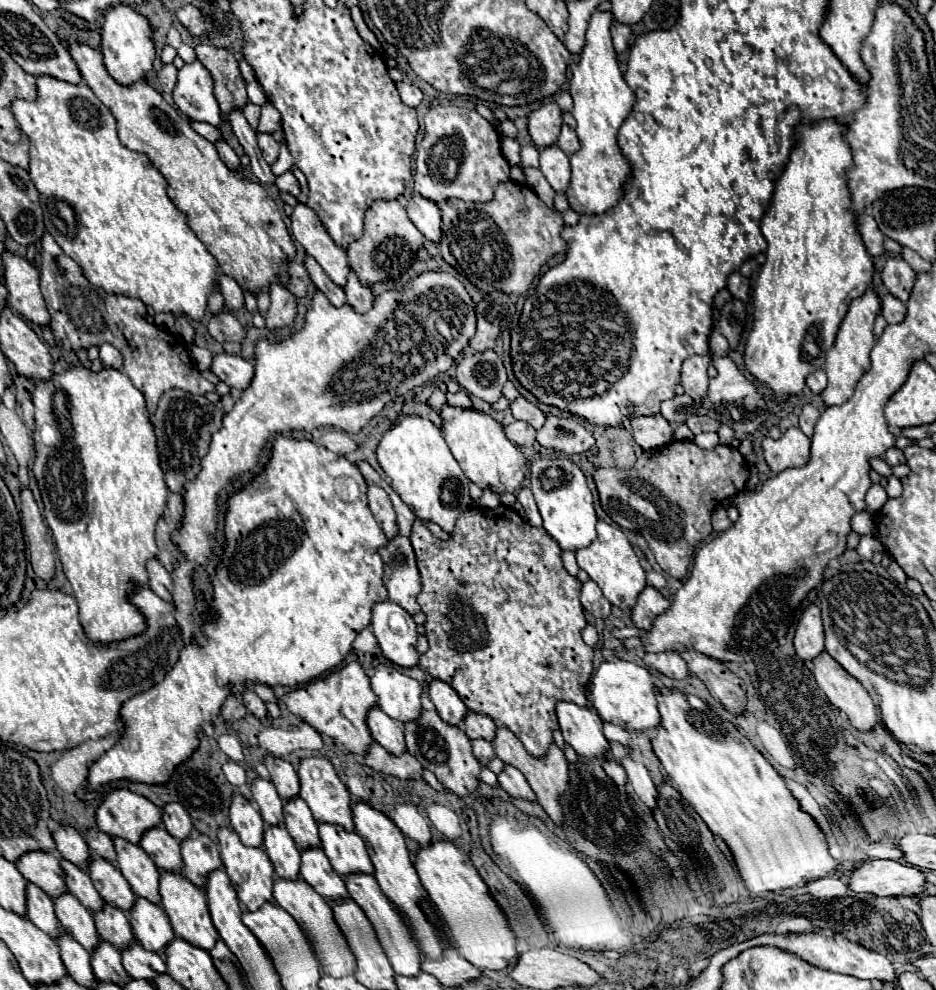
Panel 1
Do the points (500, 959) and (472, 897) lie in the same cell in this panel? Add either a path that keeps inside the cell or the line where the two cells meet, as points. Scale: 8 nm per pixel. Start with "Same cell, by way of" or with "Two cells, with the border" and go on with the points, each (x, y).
Same cell, by way of (497, 961)

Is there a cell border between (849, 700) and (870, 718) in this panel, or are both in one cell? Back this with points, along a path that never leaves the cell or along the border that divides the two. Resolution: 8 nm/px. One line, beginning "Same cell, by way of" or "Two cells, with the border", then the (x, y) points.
Same cell, by way of (858, 711)

